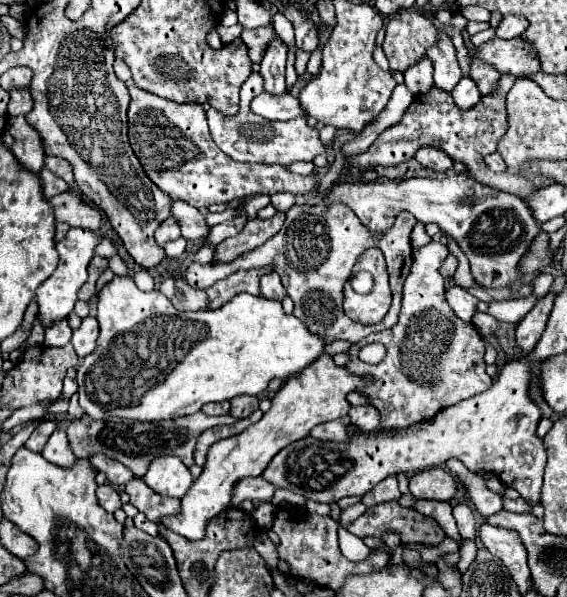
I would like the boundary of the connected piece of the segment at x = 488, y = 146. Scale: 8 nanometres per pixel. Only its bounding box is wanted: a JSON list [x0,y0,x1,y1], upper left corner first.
[339,75,537,197]

